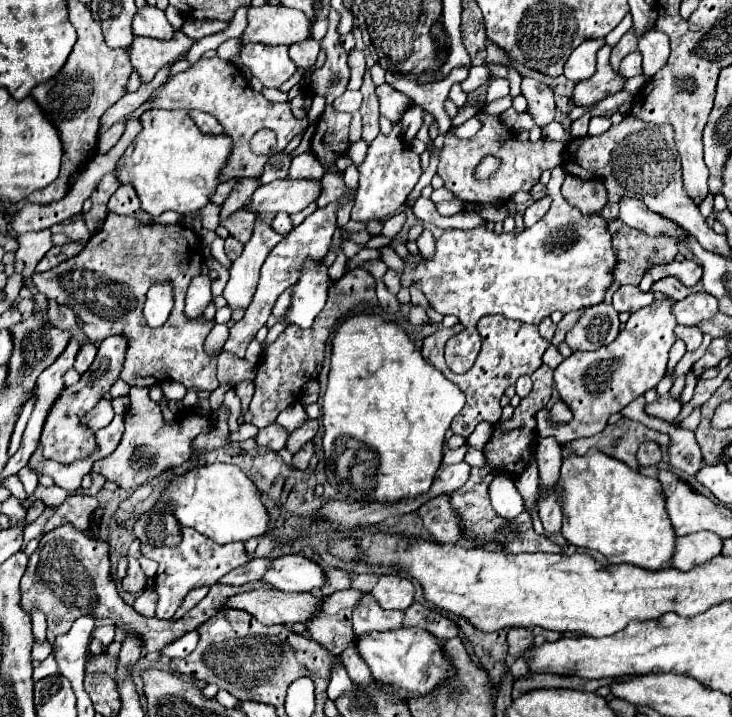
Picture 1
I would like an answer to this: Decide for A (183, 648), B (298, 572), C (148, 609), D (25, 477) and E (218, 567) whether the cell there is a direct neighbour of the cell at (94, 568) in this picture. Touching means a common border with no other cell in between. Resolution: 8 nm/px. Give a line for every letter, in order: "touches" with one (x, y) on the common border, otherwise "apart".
A: touches (176, 640)
B: touches (268, 583)
C: touches (141, 614)
D: apart
E: touches (162, 619)

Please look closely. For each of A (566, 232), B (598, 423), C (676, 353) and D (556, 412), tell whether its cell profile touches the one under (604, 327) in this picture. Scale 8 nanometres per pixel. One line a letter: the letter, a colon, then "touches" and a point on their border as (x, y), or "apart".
A: touches (595, 304)
B: touches (599, 347)
C: apart
D: apart

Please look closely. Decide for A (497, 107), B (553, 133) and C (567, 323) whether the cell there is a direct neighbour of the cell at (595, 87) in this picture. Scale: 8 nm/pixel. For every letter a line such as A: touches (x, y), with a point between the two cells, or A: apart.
A: apart
B: apart
C: apart

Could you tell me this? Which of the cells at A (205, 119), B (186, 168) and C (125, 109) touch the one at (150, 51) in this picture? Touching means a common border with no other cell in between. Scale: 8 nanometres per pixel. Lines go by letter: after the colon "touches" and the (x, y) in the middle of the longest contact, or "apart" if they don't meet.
A: apart
B: apart
C: touches (157, 72)

